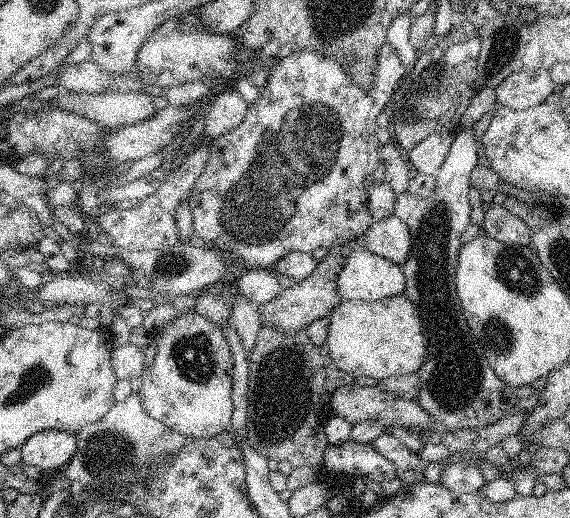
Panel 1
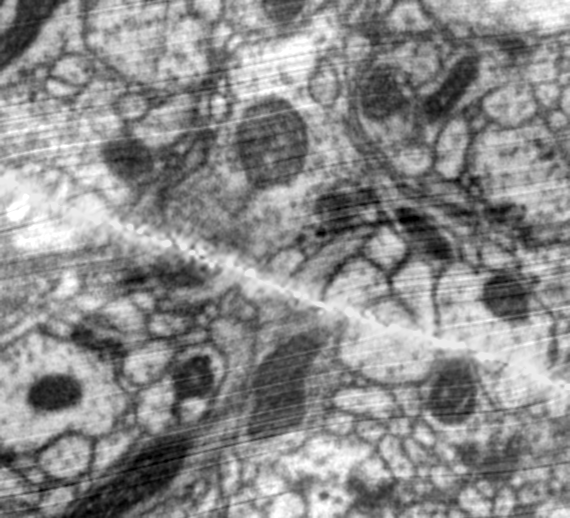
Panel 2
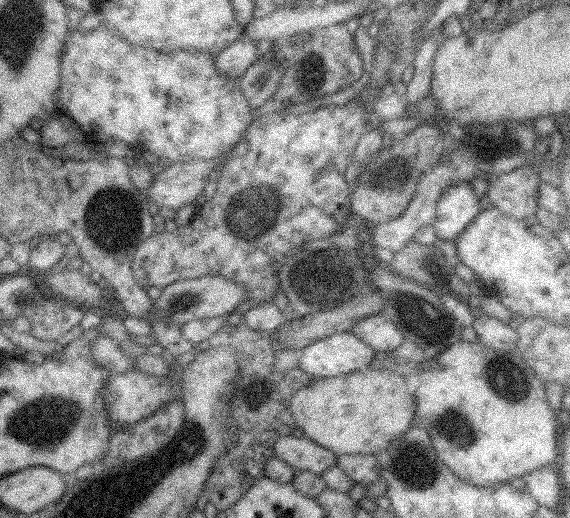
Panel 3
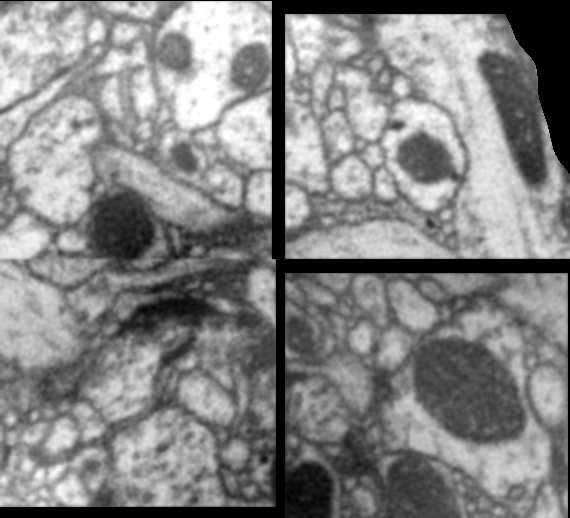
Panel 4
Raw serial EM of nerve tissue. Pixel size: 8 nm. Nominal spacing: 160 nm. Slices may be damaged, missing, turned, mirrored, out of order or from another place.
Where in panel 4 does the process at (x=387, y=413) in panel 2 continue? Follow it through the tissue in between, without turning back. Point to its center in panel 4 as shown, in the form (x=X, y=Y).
(x=351, y=180)

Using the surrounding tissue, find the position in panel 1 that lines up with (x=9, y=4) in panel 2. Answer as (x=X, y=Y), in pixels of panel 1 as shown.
(x=1, y=10)

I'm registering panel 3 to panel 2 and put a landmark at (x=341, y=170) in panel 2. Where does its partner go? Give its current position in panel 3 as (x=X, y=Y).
(x=323, y=245)

